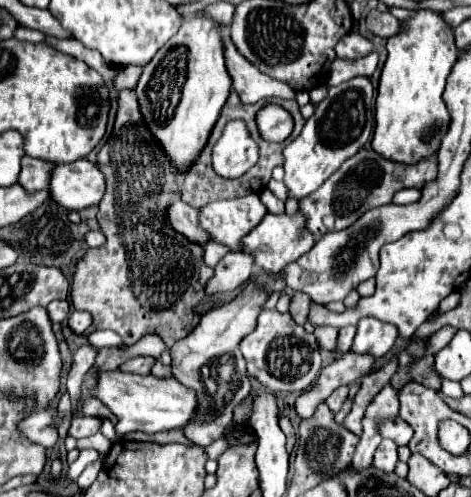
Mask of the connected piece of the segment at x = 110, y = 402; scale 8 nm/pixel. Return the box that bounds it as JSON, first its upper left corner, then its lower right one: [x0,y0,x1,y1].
[93,371,197,441]

